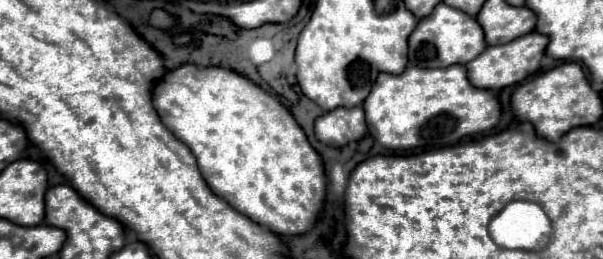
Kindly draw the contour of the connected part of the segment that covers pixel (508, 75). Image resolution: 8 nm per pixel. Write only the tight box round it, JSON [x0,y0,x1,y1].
[466,32,550,90]

